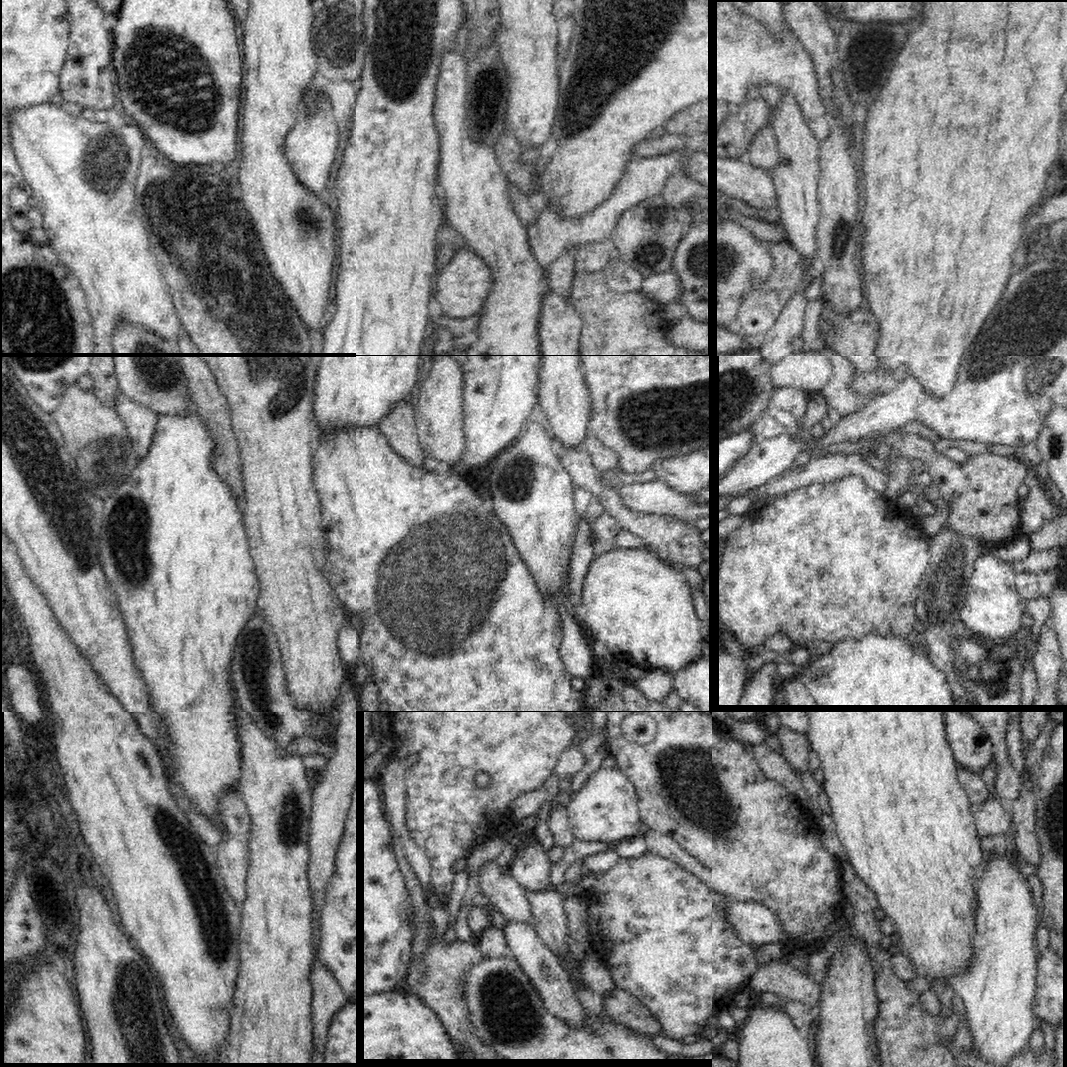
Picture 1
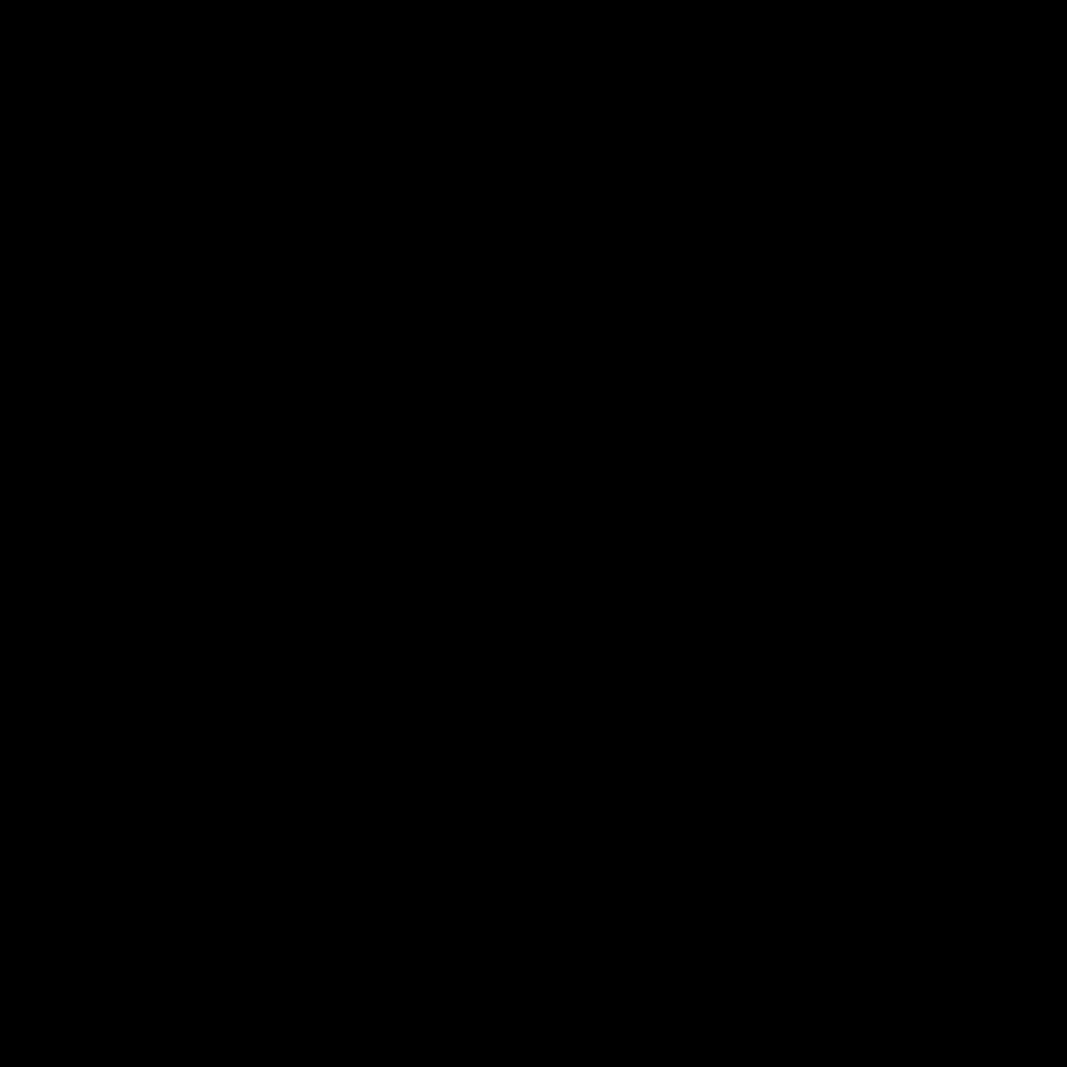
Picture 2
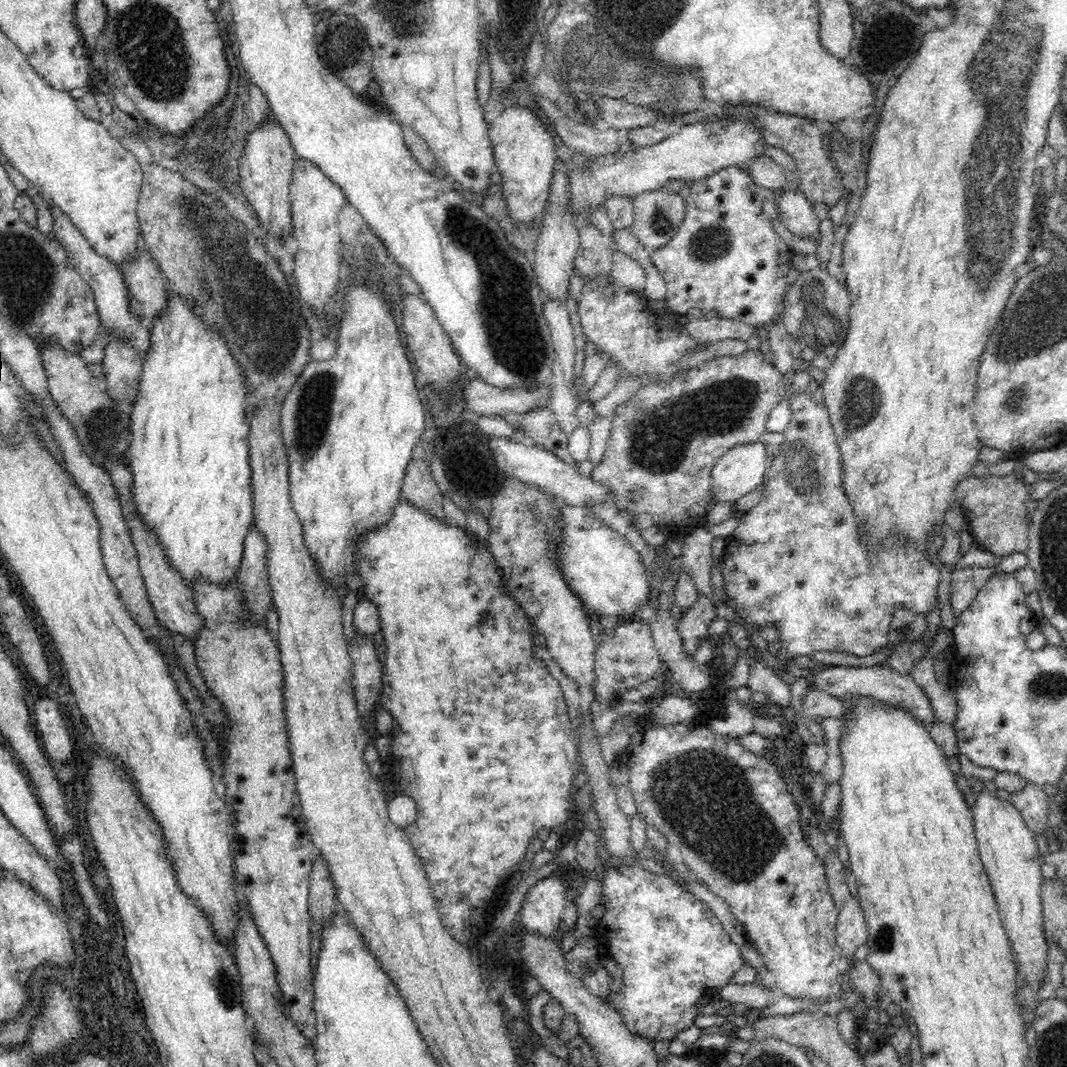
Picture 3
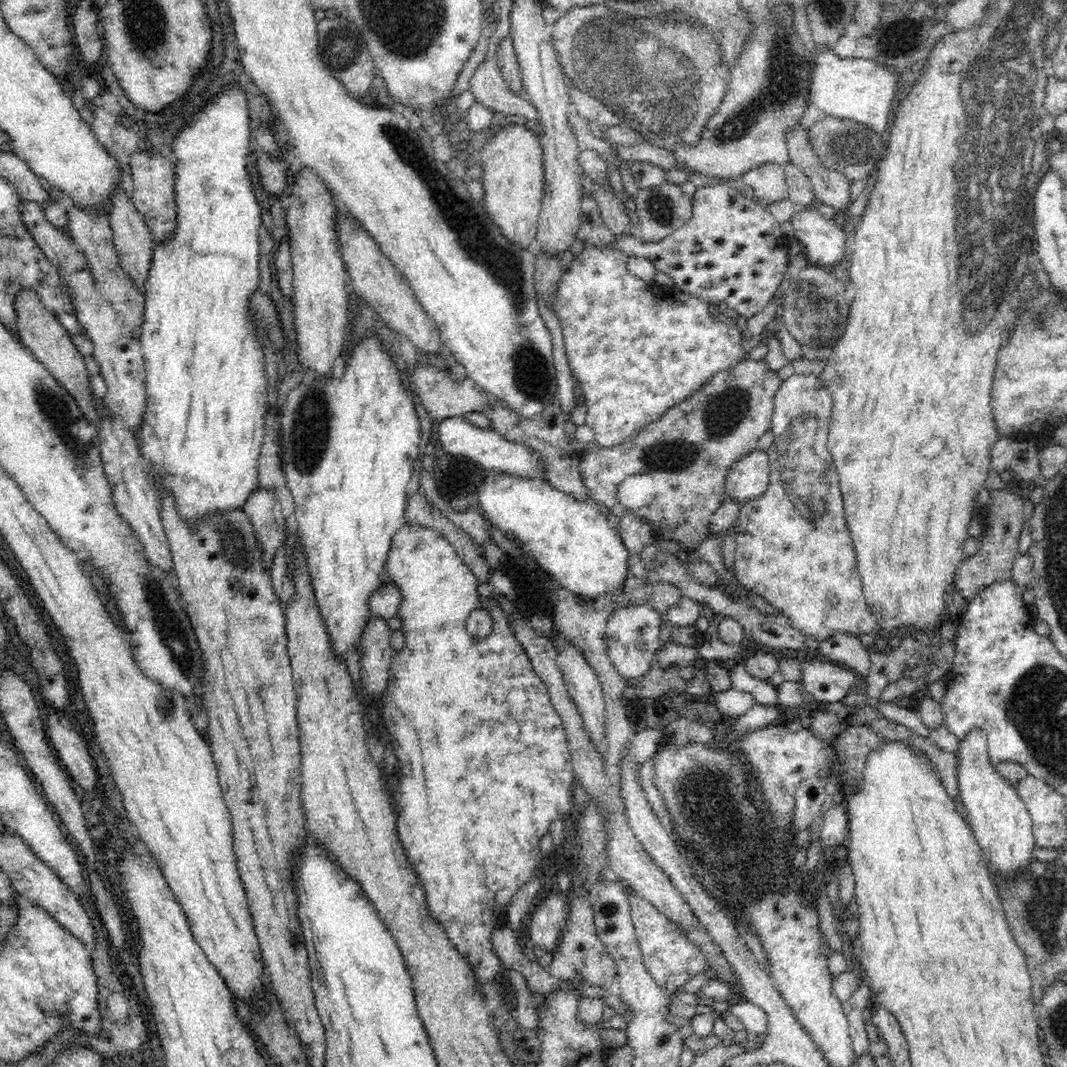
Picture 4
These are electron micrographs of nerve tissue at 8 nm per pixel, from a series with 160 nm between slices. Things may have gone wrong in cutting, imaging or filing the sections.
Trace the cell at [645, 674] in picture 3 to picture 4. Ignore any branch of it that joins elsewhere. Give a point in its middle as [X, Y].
[633, 634]

